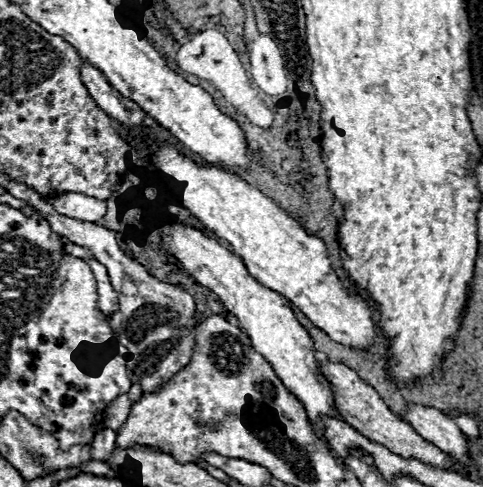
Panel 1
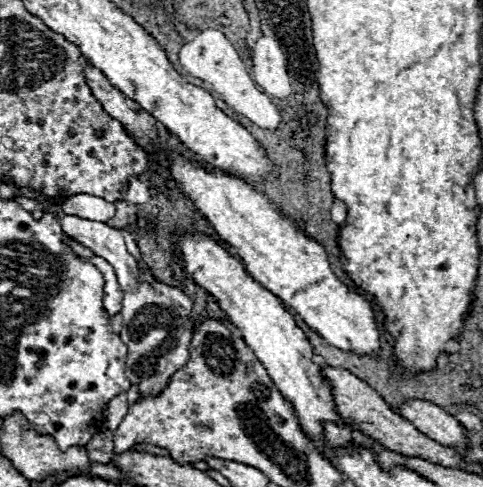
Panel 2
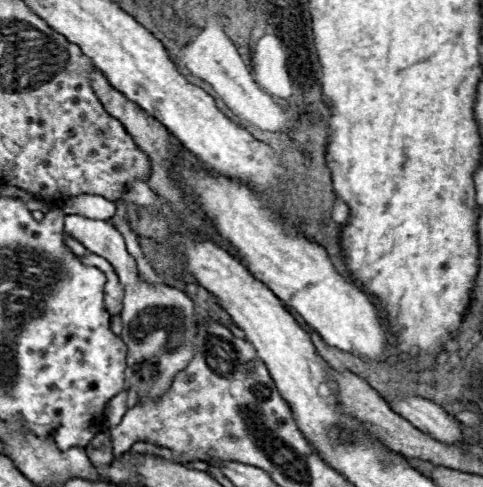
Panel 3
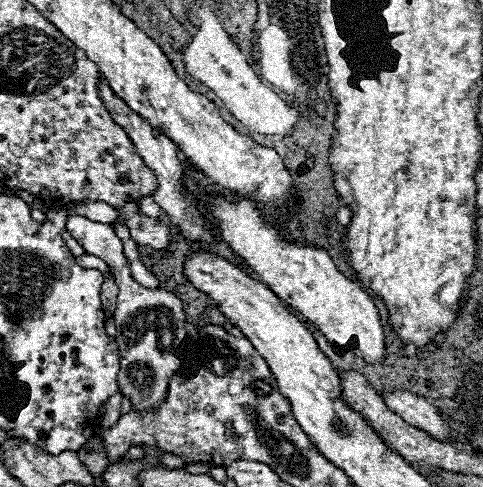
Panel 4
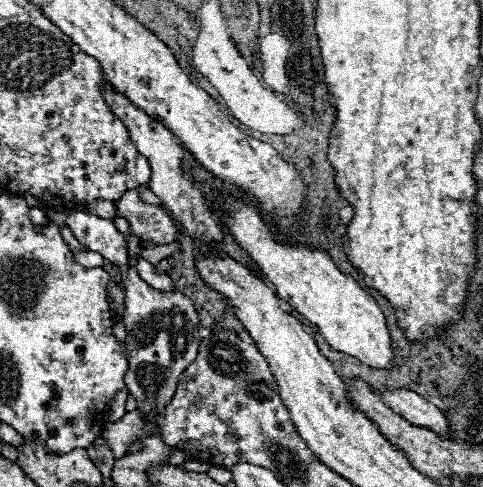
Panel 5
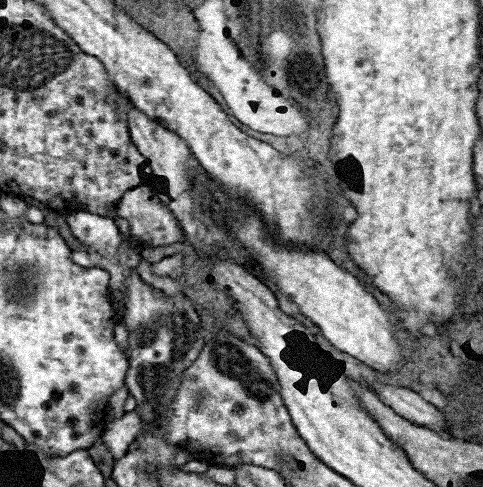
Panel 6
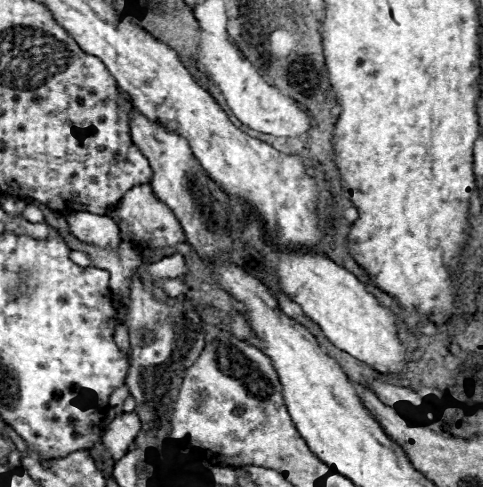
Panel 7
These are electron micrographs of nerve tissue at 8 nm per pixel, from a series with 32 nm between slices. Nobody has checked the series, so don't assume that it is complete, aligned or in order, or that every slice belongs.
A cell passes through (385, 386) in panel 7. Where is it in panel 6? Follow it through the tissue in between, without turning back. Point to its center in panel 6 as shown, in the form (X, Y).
(408, 404)

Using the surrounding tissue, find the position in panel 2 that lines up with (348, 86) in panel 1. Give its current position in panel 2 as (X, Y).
(355, 87)

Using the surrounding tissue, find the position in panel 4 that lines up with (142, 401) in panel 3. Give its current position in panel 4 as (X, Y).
(137, 405)

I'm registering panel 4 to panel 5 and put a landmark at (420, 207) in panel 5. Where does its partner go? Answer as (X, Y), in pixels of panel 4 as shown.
(420, 208)

